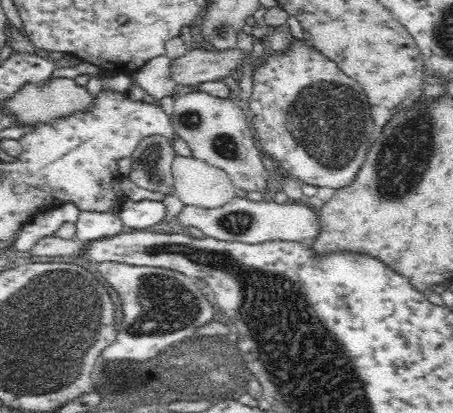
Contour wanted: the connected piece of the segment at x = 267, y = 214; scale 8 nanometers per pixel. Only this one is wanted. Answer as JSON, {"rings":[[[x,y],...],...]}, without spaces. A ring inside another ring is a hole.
{"rings":[[[235,198],[222,207],[215,209],[198,208],[187,205],[177,216],[178,222],[189,227],[196,227],[205,235],[228,242],[242,242],[250,245],[274,241],[286,241],[307,244],[316,235],[314,207],[310,203],[252,200]]]}

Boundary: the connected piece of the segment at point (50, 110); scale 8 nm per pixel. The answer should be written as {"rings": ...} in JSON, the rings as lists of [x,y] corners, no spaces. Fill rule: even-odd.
{"rings":[[[54,78],[46,88],[35,88],[32,84],[26,86],[20,94],[12,97],[7,102],[7,110],[11,114],[15,114],[15,118],[19,118],[24,125],[40,125],[51,120],[56,120],[68,115],[85,111],[94,106],[95,99],[90,96],[88,90],[78,86],[75,80],[70,78]]]}

